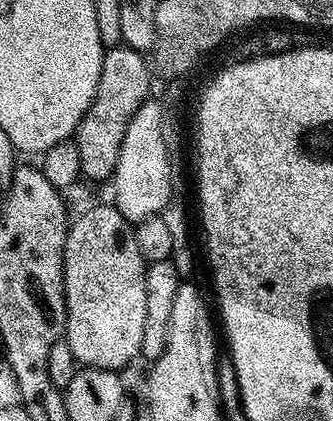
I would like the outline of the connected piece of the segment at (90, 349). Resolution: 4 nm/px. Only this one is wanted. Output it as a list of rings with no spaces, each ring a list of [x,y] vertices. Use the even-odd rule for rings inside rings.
[[[113,204],[91,206],[79,219],[67,227],[63,253],[63,287],[67,305],[65,340],[73,348],[73,356],[80,367],[92,366],[102,370],[122,371],[122,366],[140,357],[141,336],[145,332],[145,272],[148,263],[143,261],[137,248],[132,223],[121,216]]]

